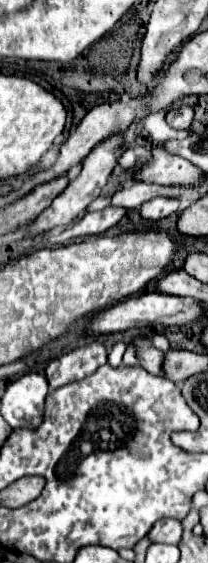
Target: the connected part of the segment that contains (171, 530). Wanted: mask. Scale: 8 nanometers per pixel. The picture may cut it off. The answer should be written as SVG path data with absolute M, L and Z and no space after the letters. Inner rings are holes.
M161 520L153 526L153 530L149 532L149 538L153 542L163 542L163 544L179 544L183 538L183 524L181 520Z

